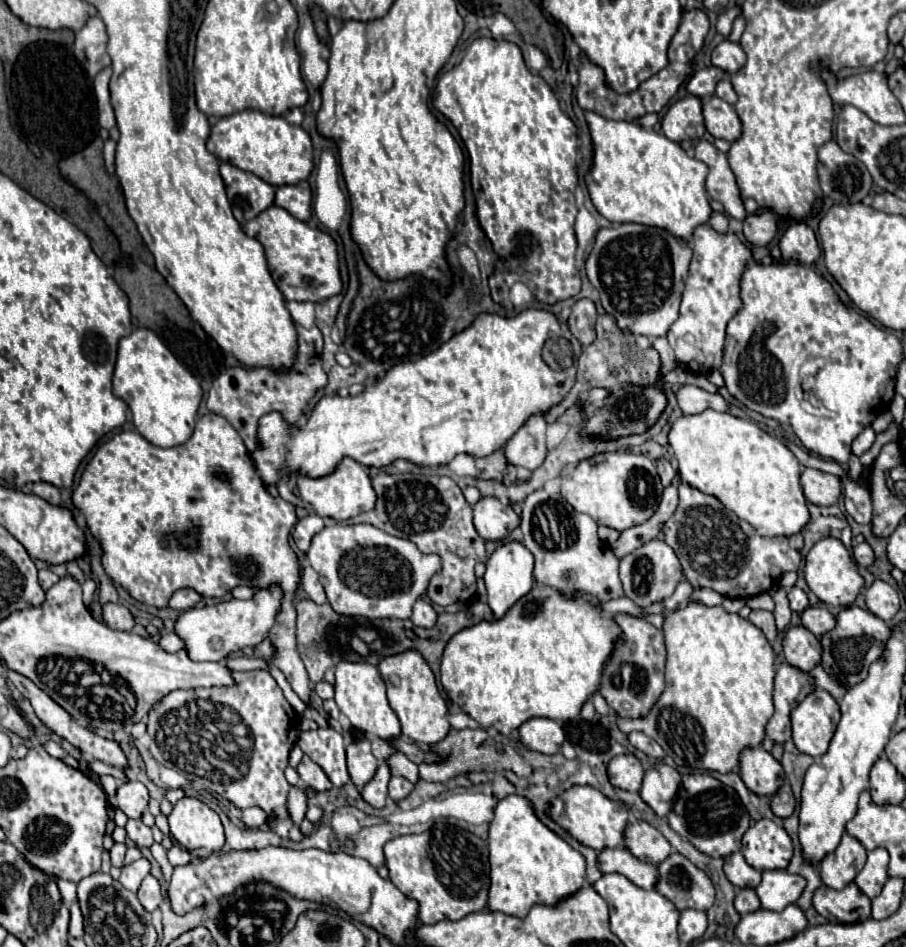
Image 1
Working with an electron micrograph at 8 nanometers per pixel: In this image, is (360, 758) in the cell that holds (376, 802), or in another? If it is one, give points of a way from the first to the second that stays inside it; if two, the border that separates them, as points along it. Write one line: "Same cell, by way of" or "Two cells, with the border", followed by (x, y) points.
Two cells, with the border (360, 789), (363, 789), (363, 786), (366, 786), (367, 782), (371, 781), (371, 778), (376, 774), (377, 768), (380, 766), (380, 762)

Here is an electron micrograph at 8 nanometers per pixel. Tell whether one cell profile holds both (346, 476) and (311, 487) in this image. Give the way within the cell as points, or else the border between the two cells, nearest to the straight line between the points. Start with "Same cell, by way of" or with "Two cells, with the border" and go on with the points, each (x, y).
Same cell, by way of (328, 479)

